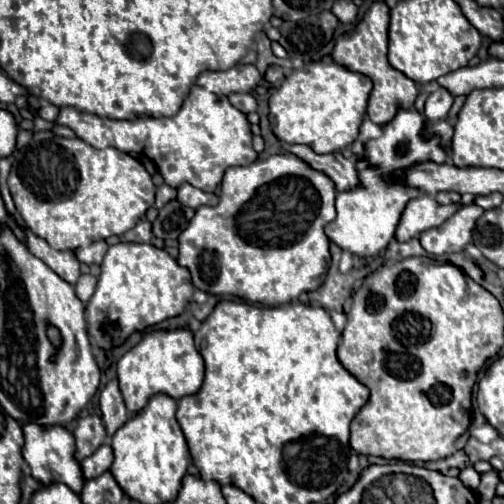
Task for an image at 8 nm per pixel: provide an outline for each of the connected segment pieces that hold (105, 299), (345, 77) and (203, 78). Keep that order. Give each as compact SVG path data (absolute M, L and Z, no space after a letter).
M128 242L114 244L108 248L100 268L102 268L102 274L98 278L96 292L88 302L88 334L98 346L106 350L122 344L132 332L144 330L146 326L178 316L184 310L186 302L192 300L192 294L194 294L194 284L190 280L188 268L180 266L166 250L156 248L154 244L128 244Z
M308 62L302 70L294 70L282 80L282 86L270 96L270 124L278 140L286 144L306 144L316 154L342 152L358 136L360 124L366 116L366 102L372 90L372 80L360 72L352 72L336 62Z
M236 64L224 72L202 72L196 80L198 86L214 94L232 94L232 92L250 92L262 80L260 72L252 64Z

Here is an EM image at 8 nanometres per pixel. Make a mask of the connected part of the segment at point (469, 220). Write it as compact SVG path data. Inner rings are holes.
M476 204L462 206L442 226L422 232L420 234L420 244L430 254L462 252L466 248L466 244L472 240L472 228L474 228L476 220L482 216L482 212L484 210Z

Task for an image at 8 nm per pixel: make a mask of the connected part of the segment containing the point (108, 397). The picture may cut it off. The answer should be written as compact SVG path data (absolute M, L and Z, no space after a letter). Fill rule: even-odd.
M116 378L110 380L106 384L106 388L100 392L100 410L102 410L102 420L106 424L108 436L112 436L112 432L116 432L116 428L120 428L120 424L124 424L124 420L128 420L130 414L124 404Z

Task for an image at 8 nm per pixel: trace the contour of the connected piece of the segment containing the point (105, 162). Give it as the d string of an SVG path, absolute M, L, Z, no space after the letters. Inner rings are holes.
M54 136L46 142L32 142L16 152L8 176L8 188L24 224L56 250L74 250L78 246L88 246L96 240L106 240L112 234L120 236L128 232L136 226L140 218L144 218L146 210L154 204L156 192L152 176L130 154L116 148L96 150L80 138L60 136Z

